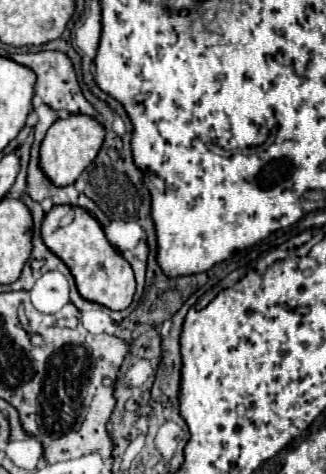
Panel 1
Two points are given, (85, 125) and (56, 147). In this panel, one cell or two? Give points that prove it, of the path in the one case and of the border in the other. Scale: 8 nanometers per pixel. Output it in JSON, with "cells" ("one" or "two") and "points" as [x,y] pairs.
{"cells":"one","points":[[78,144]]}

